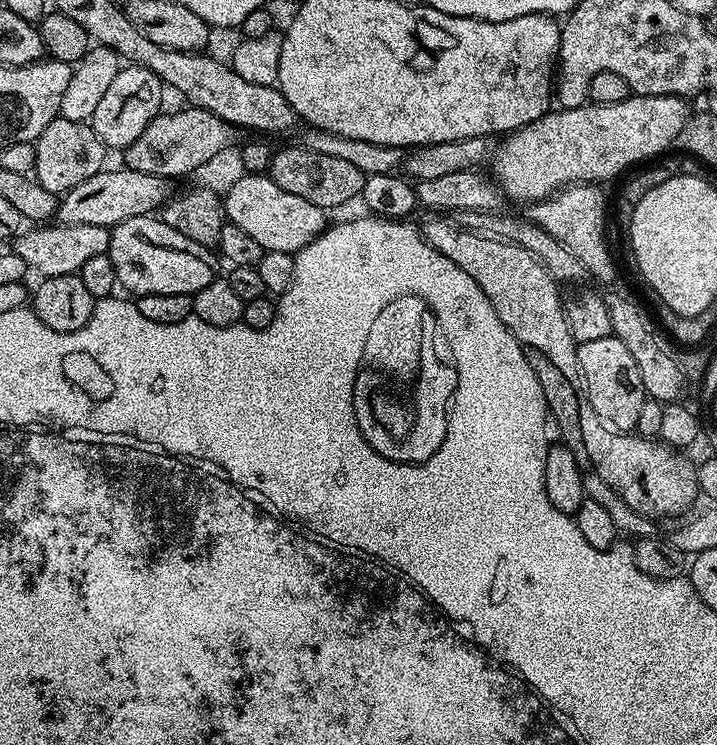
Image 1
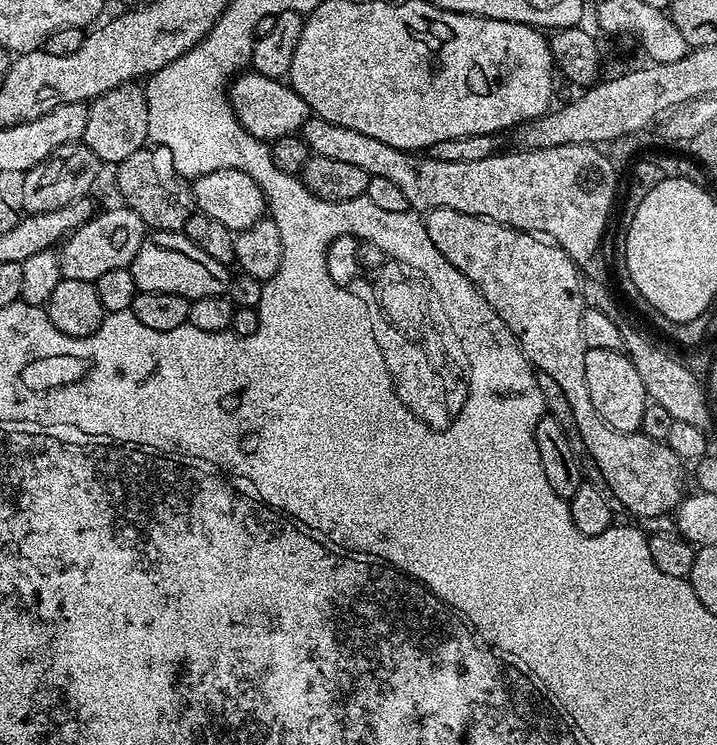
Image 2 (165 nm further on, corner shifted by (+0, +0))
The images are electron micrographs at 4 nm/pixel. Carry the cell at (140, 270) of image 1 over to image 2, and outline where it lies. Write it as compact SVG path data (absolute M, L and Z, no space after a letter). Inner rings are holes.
M149 231L130 267L137 289L142 292L178 294L191 302L207 296L222 296L228 291L229 265L214 262L210 254L198 250L198 246L194 246L183 232Z

